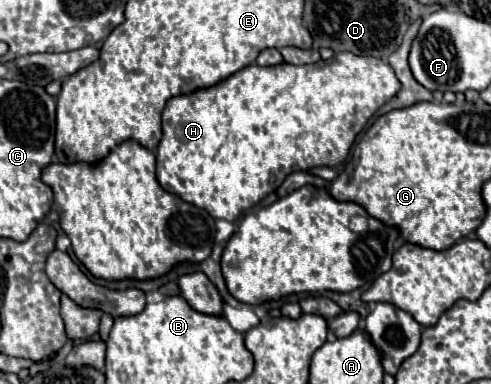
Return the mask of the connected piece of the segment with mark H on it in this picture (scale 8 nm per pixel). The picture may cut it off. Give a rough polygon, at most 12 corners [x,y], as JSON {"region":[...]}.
{"region":[[349,52],[167,102],[157,180],[233,222],[399,88]]}

